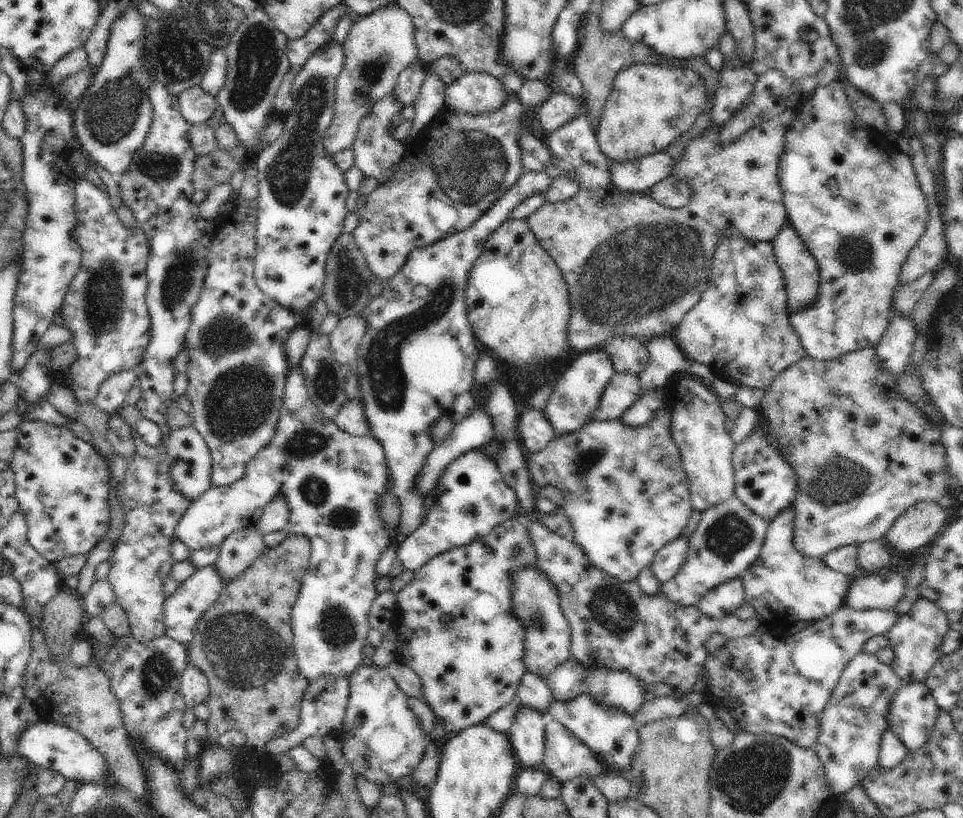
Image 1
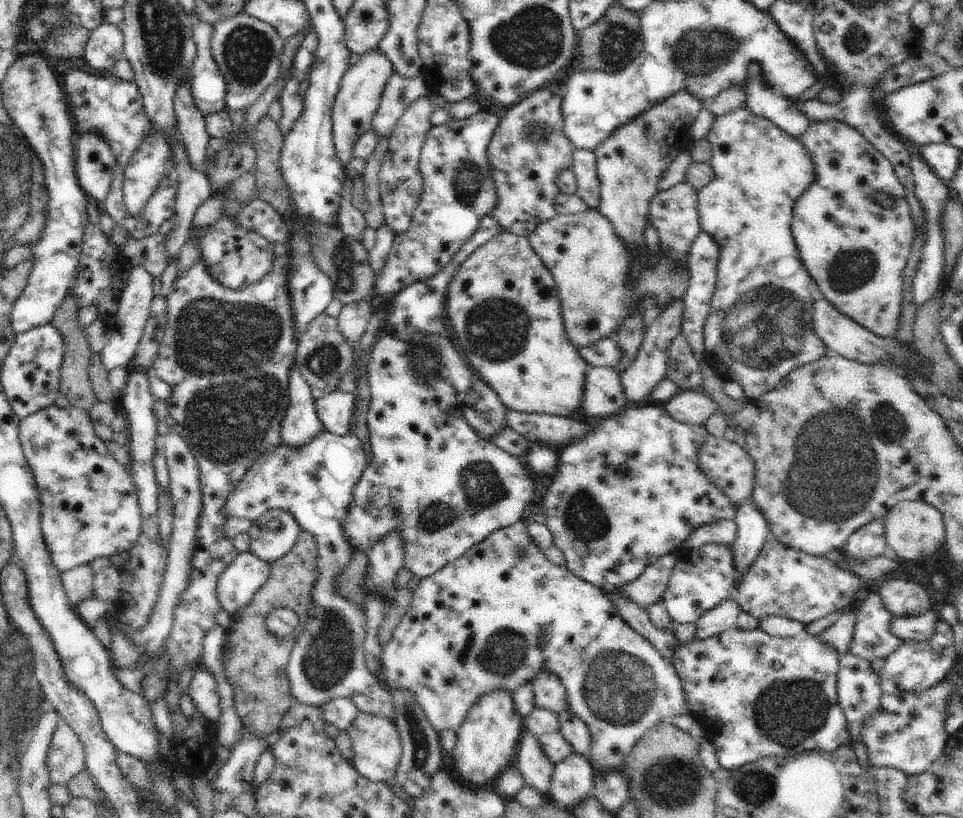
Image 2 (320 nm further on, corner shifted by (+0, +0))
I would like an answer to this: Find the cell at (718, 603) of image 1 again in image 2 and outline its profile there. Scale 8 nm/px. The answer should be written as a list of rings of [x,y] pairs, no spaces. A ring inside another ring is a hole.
[[[733,598],[722,602],[695,622],[695,638],[704,640],[722,634],[735,626],[740,613],[740,607]]]

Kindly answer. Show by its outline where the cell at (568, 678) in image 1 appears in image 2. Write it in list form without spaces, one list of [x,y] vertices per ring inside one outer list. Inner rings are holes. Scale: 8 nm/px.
[[[563,710],[559,715],[559,733],[569,742],[573,752],[589,758],[591,734],[588,725],[572,711]]]

